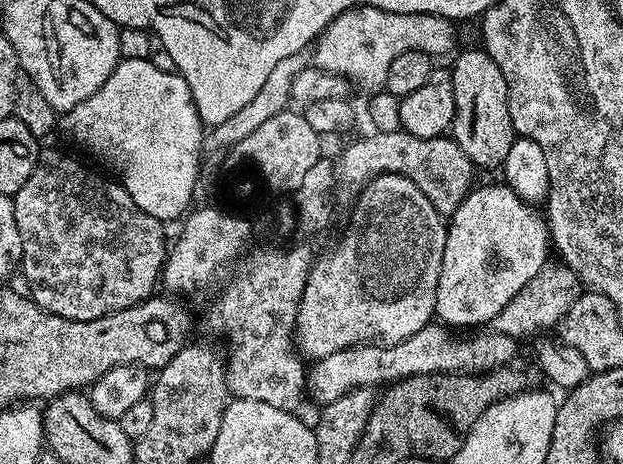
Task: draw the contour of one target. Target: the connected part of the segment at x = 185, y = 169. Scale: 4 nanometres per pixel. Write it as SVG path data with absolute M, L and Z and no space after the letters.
M123 58L112 69L108 81L88 97L88 101L80 101L60 119L61 130L66 130L80 146L91 151L98 159L103 159L116 176L122 188L152 217L163 221L181 220L187 214L193 200L193 185L198 175L199 163L203 160L202 140L204 124L196 105L192 101L192 93L188 89L188 81L173 69L165 71L146 59Z

